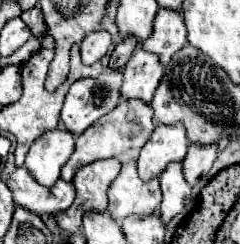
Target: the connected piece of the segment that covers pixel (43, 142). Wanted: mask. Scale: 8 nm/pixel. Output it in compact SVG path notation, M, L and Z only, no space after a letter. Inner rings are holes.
M64 127L50 129L34 141L24 165L30 169L32 177L38 177L40 185L50 187L60 177L60 169L72 155L72 151L74 135Z

